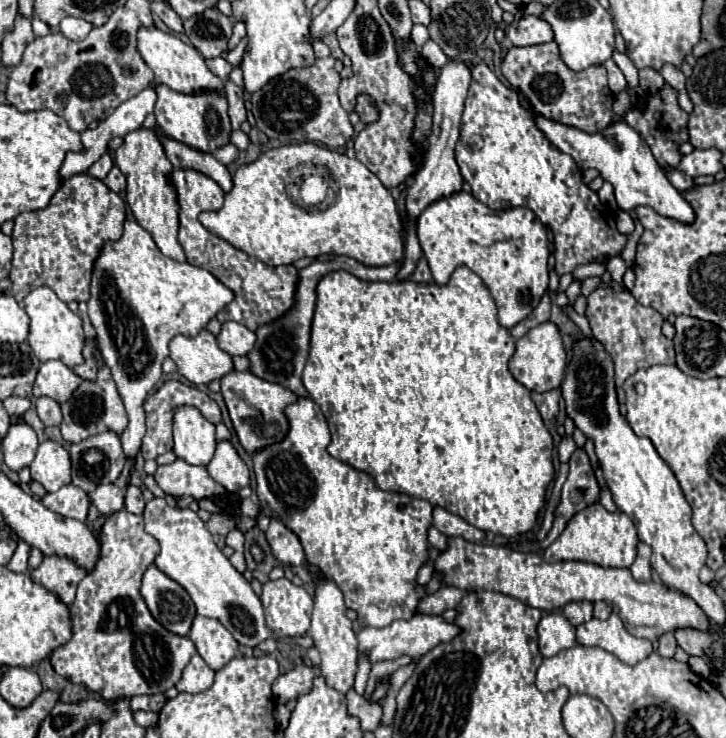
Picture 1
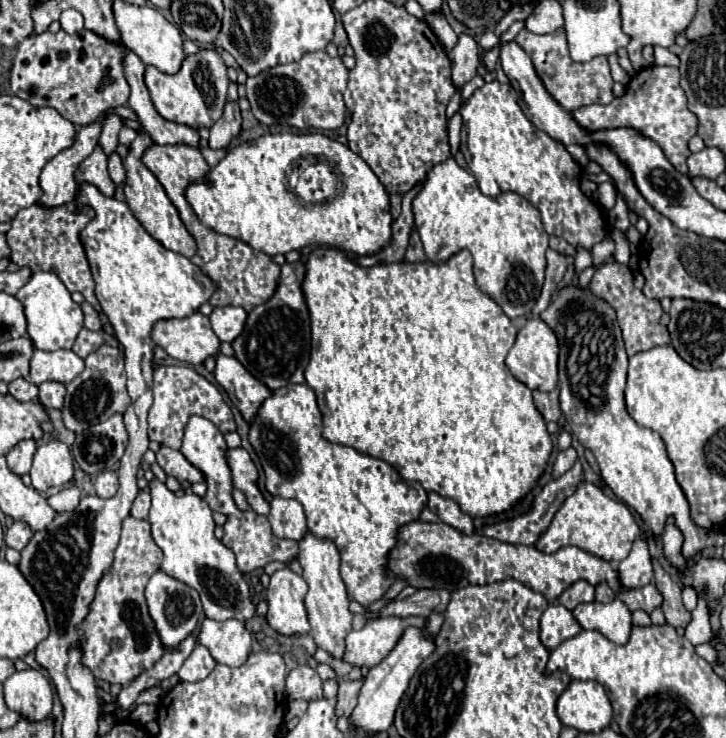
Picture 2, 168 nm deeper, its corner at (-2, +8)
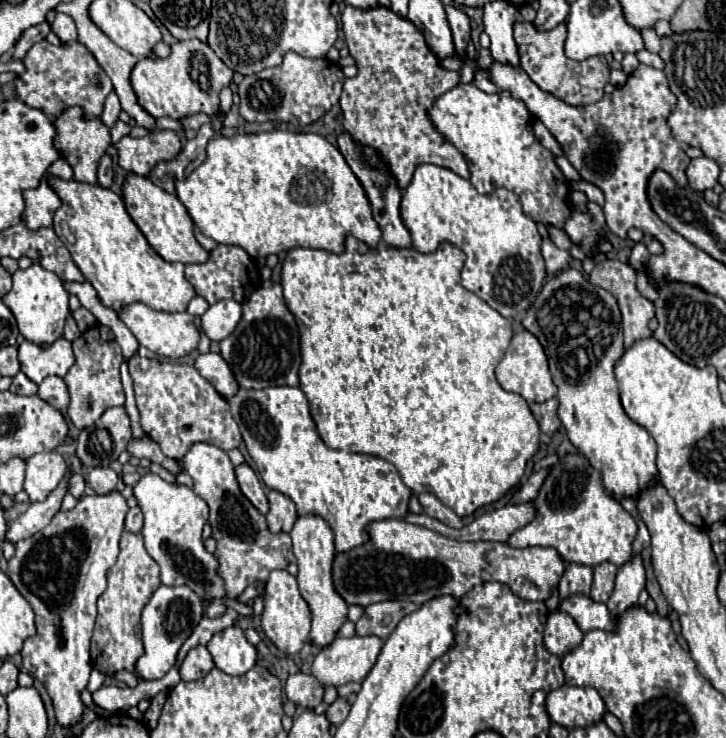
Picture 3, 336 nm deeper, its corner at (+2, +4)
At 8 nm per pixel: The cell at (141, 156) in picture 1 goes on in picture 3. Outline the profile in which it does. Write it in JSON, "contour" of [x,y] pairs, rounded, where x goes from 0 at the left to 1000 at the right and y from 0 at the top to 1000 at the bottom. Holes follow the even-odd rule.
{"contour":[[[175,236],[169,247],[169,271],[180,298],[189,304],[189,309],[197,314],[202,328],[222,350],[227,350],[230,355],[252,355],[252,358],[282,355],[288,350],[285,339],[280,339],[269,325],[266,301],[244,266],[213,252],[202,238]]]}

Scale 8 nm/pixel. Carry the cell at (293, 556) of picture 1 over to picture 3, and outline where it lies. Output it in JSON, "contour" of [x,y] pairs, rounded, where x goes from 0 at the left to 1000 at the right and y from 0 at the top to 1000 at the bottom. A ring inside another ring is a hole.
{"contour":[[[373,664],[368,669],[371,675],[371,696],[368,696],[368,710],[376,724],[382,721],[398,721],[409,705],[406,683],[387,667]]]}

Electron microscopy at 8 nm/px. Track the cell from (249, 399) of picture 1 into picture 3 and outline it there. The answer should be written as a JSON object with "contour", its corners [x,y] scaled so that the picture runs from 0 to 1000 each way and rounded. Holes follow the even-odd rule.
{"contour":[[[285,477],[285,480],[274,480],[271,488],[269,488],[269,499],[274,501],[274,507],[288,515],[296,528],[310,539],[321,539],[326,531],[329,531],[329,520],[324,515],[324,509],[318,507],[313,491],[302,482],[302,480],[293,480],[293,477]]]}

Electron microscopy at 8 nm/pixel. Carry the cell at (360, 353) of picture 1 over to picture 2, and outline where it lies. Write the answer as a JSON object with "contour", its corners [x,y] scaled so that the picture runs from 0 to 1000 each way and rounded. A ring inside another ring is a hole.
{"contour":[[[437,336],[426,344],[420,355],[420,377],[415,393],[428,428],[428,488],[420,499],[420,518],[437,534],[437,547],[445,561],[445,591],[453,599],[483,604],[500,615],[536,626],[552,642],[552,648],[558,648],[561,653],[577,653],[588,667],[602,667],[613,675],[627,678],[632,688],[646,699],[674,699],[696,694],[740,656],[742,645],[753,634],[762,602],[751,569],[734,547],[731,528],[720,518],[715,518],[707,507],[701,507],[696,496],[696,482],[709,463],[712,444],[687,417],[687,412],[679,409],[654,388],[652,350],[646,339],[635,339],[607,358],[599,358],[594,352],[585,355],[555,352],[555,355],[500,363],[494,358],[486,358],[486,352],[464,336]]]}

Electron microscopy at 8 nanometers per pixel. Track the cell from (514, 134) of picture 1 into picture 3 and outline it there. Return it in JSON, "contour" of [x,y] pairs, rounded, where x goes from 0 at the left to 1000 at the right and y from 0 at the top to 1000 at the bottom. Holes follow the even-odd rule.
{"contour":[[[632,114],[599,136],[599,141],[591,149],[591,157],[602,171],[602,176],[616,190],[621,190],[621,195],[640,211],[649,233],[646,244],[660,263],[676,263],[679,257],[693,252],[715,266],[723,293],[751,306],[764,306],[770,312],[778,309],[778,301],[787,295],[787,282],[781,276],[781,263],[778,263],[778,252],[784,252],[784,247],[775,238],[773,228],[764,222],[764,209],[751,203],[737,187],[726,144],[718,136],[707,133],[701,122],[690,122],[687,127],[668,127],[652,114]]]}

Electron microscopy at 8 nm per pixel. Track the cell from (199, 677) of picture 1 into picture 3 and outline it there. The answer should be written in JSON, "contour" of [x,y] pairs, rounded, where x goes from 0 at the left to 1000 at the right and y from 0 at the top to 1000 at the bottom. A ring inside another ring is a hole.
{"contour":[[[269,875],[258,892],[252,894],[249,905],[247,905],[247,916],[249,921],[274,921],[280,916],[285,916],[293,908],[293,894],[291,886],[282,875]]]}

